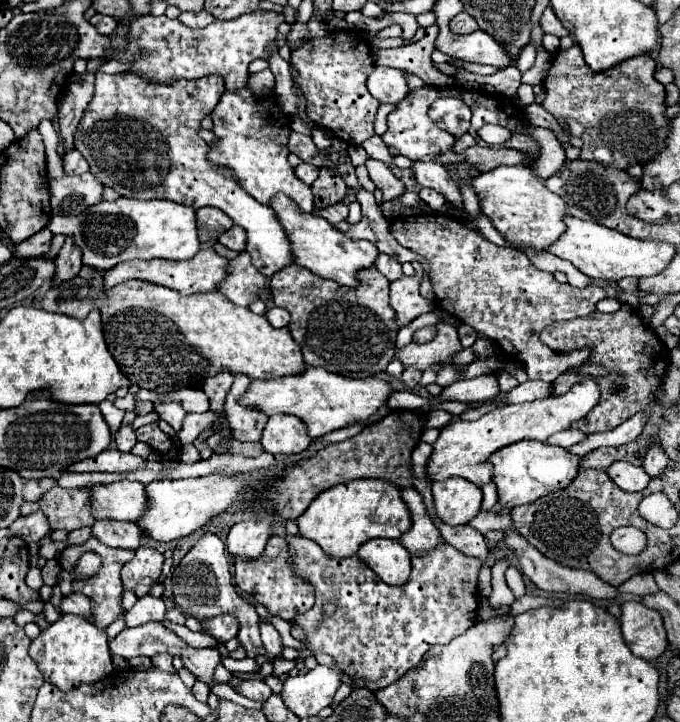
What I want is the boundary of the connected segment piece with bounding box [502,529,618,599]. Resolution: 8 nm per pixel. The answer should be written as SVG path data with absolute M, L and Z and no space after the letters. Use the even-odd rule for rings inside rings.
M508 529L502 535L504 535L504 543L516 553L518 563L522 567L522 573L526 577L530 577L530 581L536 587L540 587L544 591L560 591L560 593L572 593L572 595L574 593L584 593L584 595L590 595L590 597L596 597L596 599L612 599L612 597L618 595L618 591L612 585L608 585L602 579L598 579L596 575L592 575L592 571L584 571L584 569L576 571L576 569L564 567L564 565L554 563L552 559L540 555L540 551L536 551L524 537L520 537L520 533L516 529Z

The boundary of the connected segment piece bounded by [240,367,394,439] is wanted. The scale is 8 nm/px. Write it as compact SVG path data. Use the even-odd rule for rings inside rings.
M306 367L298 375L274 377L270 381L254 379L252 385L248 387L248 395L244 395L240 403L248 407L256 407L266 415L276 415L276 413L296 415L304 419L308 427L308 435L316 439L336 429L350 427L354 423L366 423L372 415L378 413L380 407L388 403L392 393L394 393L392 383L378 377L350 379L330 373L324 367Z

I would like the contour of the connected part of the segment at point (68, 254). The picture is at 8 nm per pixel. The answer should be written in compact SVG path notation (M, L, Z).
M66 235L66 241L56 257L56 275L52 279L52 285L62 283L64 279L72 279L74 275L78 275L82 267L82 251L80 247L76 247L72 235Z

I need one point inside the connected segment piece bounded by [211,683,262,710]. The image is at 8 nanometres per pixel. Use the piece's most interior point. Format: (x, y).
(223, 690)

